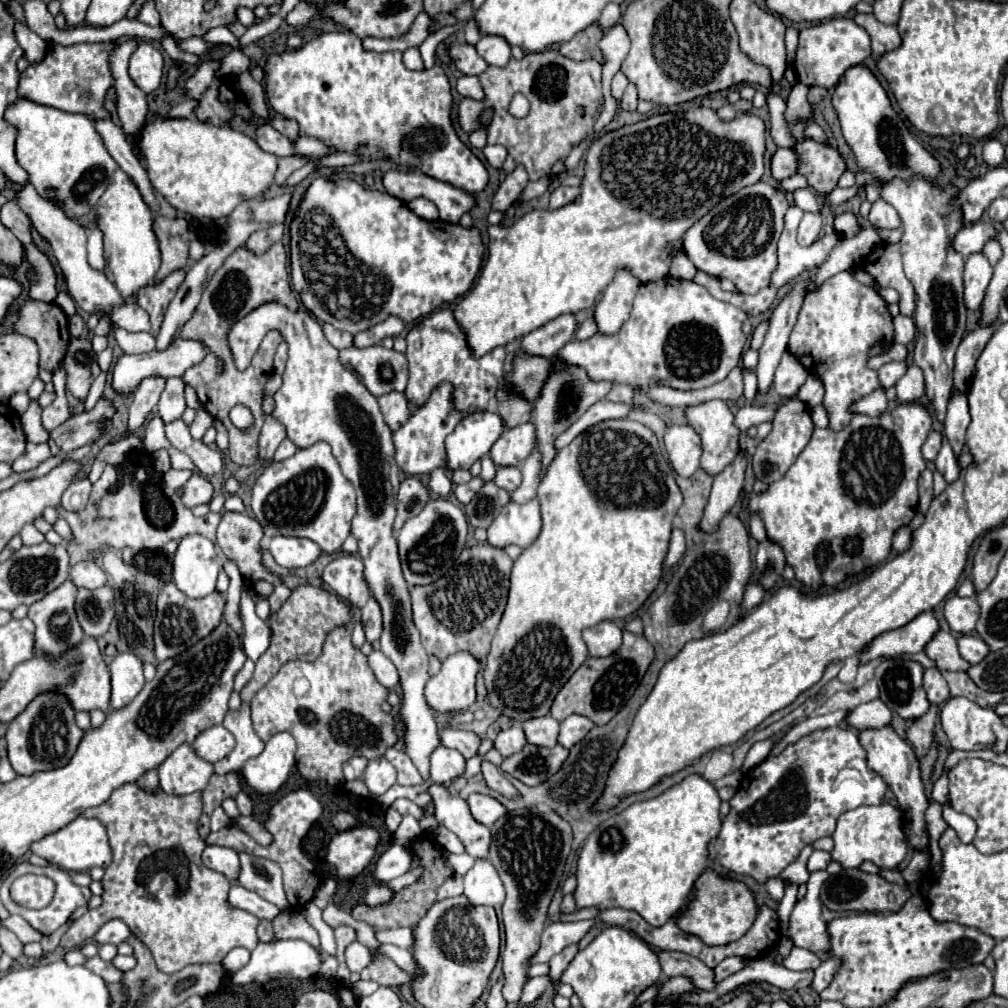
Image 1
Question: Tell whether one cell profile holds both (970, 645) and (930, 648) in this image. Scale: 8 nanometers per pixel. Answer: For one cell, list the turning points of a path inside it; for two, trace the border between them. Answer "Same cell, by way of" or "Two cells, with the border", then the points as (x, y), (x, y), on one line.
Two cells, with the border (956, 636), (957, 647), (960, 656), (962, 656), (962, 658), (964, 658), (964, 660), (966, 660), (966, 662), (969, 662), (971, 665)

